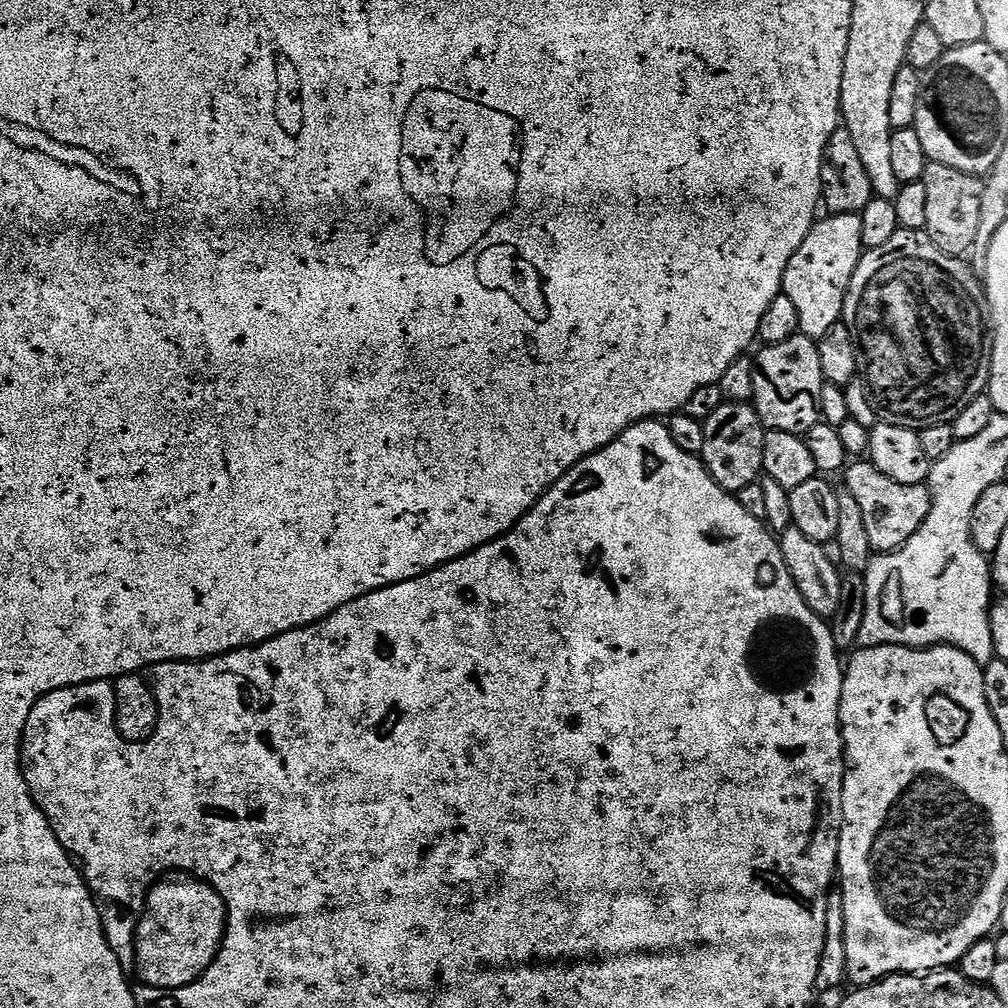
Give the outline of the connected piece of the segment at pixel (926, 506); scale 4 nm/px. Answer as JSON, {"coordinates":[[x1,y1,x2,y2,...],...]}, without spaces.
{"coordinates":[[870,462,849,463,843,476,846,489,854,496,859,509,862,510,873,553,887,554,897,551,917,532,922,522,926,522,926,514,930,514,932,491,928,489,927,483,902,486,902,482,886,478,886,474,879,472]]}

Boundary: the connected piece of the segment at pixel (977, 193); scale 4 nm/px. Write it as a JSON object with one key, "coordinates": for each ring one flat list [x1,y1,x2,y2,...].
{"coordinates":[[929,163,922,182,926,186,926,226,923,231,928,233,928,239,948,256,960,258,971,253,982,211,983,183,975,176,933,163]]}

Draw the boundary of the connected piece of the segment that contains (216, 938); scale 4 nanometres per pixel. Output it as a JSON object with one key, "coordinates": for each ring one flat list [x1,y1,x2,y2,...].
{"coordinates":[[186,874,158,880,136,928,133,963,140,982,145,987,176,991,200,979,220,952,226,924,224,899,204,881]]}

